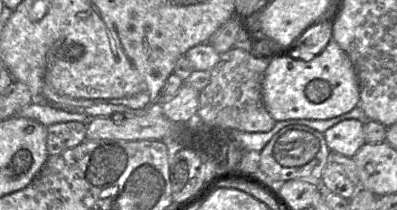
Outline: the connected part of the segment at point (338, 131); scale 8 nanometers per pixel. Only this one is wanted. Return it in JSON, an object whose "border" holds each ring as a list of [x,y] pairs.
{"border":[[[349,119],[329,128],[324,133],[324,138],[330,151],[352,158],[366,143],[363,125],[359,120]]]}

